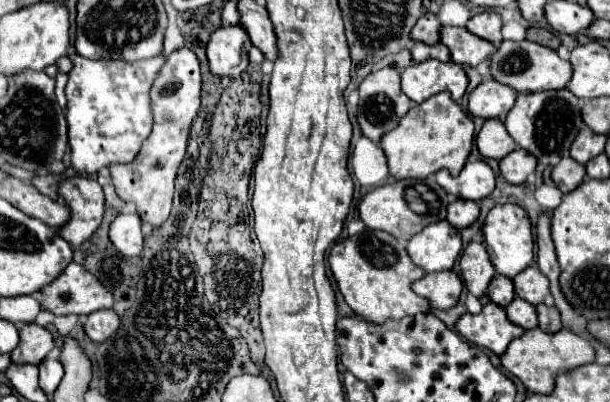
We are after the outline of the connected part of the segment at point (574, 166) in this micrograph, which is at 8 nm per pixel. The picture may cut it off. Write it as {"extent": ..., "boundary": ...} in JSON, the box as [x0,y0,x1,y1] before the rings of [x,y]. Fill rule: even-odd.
{"extent":[552,158,586,194],"boundary":[[[562,158],[552,170],[552,180],[564,194],[576,190],[584,178],[586,178],[584,166],[572,158]]]}

